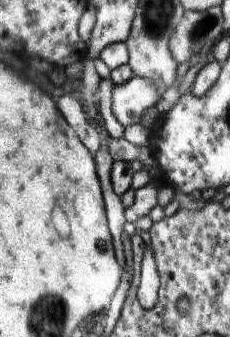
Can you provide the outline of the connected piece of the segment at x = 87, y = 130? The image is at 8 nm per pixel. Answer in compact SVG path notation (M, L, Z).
M64 94L62 98L58 98L58 108L62 110L62 114L66 116L68 124L76 130L76 134L80 136L80 140L86 144L86 148L96 154L96 130L92 126L92 122L86 122L86 114L80 106L80 100L74 98L74 94Z

